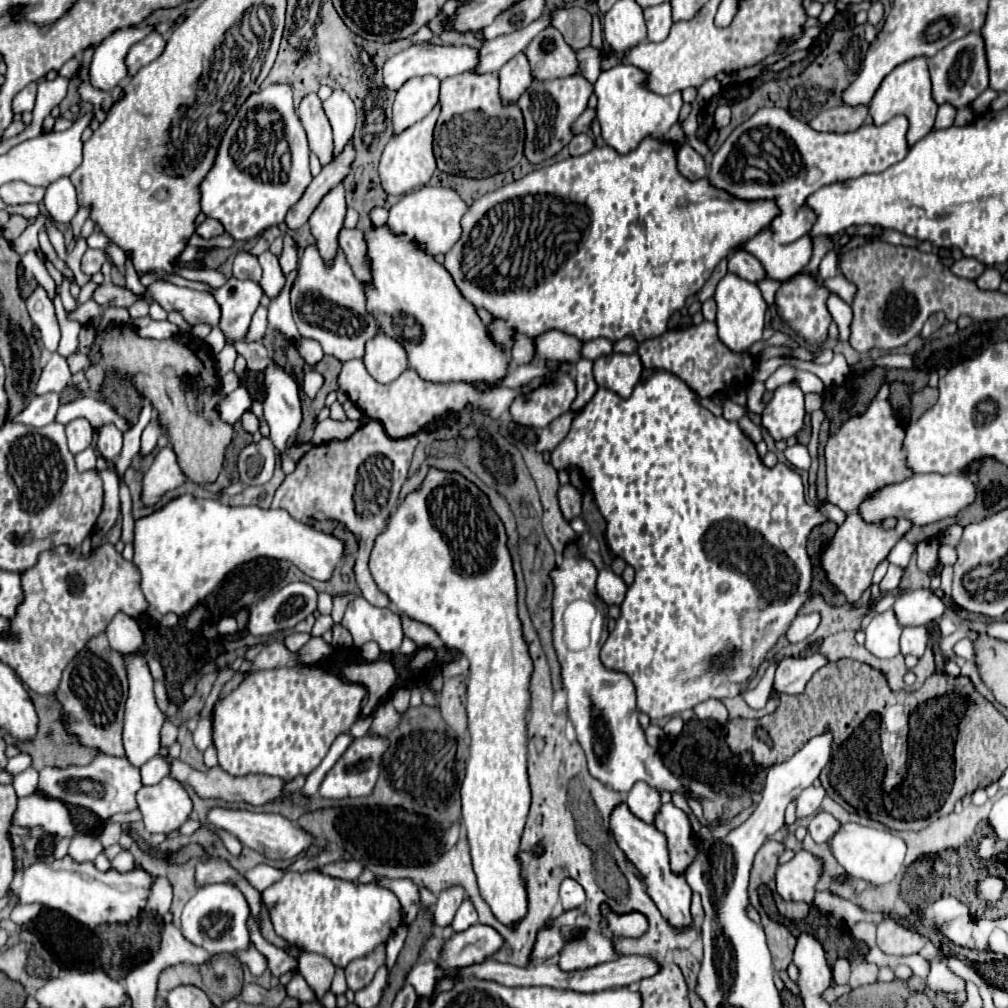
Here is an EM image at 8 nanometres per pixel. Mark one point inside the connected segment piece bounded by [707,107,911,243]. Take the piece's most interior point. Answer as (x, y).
(771, 157)

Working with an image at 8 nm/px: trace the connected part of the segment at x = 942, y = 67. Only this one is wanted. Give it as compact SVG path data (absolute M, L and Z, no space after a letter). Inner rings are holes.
M969 33L959 41L953 41L945 49L941 49L935 57L929 59L931 83L933 83L933 99L941 103L951 103L957 109L967 107L973 99L977 99L989 87L989 69L987 55L981 33Z

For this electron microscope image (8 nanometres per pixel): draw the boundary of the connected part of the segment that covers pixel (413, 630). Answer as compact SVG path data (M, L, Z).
M403 617L403 633L405 637L413 639L417 643L417 647L429 647L429 645L435 645L439 641L439 635L425 623L419 623L419 621L413 621L409 617Z

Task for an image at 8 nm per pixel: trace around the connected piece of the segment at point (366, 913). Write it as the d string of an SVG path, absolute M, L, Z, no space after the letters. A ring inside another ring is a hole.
M319 871L285 873L283 879L267 887L261 897L279 937L299 945L303 951L307 949L309 953L327 957L341 969L387 943L403 921L399 899L391 891L375 883L363 885L333 879Z

